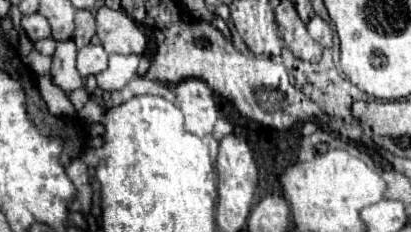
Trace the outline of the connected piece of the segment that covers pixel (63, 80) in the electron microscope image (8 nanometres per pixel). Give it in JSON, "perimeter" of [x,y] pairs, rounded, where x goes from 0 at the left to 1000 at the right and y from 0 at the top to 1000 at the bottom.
{"perimeter":[[[173,168],[139,185],[139,220],[129,237],[129,280],[124,280],[124,341],[129,366],[158,392],[158,409],[173,409],[173,392],[202,375],[202,332],[182,297],[182,237],[187,211]]]}

